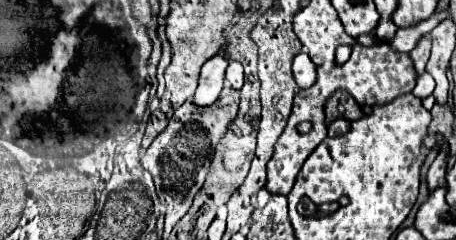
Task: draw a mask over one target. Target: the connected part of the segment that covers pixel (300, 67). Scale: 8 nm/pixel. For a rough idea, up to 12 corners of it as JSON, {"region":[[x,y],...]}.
{"region":[[298,53],[294,79],[300,89],[312,87],[316,67],[308,53]]}

